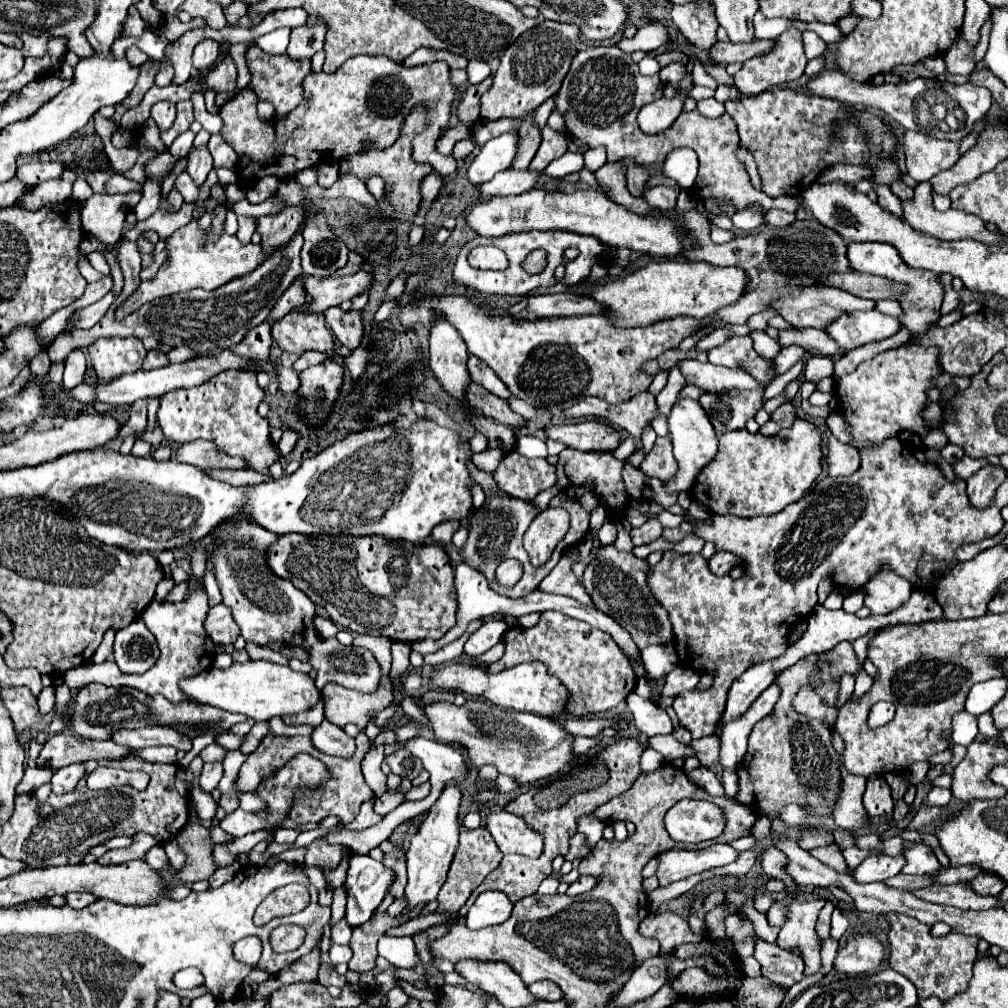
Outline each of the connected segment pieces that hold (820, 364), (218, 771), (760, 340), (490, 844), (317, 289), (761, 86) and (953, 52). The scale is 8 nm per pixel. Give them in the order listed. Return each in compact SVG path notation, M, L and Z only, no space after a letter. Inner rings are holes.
M809 356L805 362L805 378L819 382L825 376L833 376L833 362L827 356Z
M219 762L205 764L203 772L201 772L201 778L199 778L199 788L203 792L211 792L219 784L221 776L223 776L223 764L219 764Z
M753 332L751 338L753 338L754 349L764 358L773 359L781 350L779 344L767 336L765 332Z
M461 826L459 850L455 852L455 858L451 862L447 880L439 890L439 898L437 898L439 900L439 910L441 912L457 912L467 902L471 892L485 880L485 876L499 866L501 858L503 858L503 854L499 854L499 848L495 846L495 840L493 840L493 836L489 834L487 828L479 826L477 830L465 830Z
M359 270L351 276L339 276L339 278L315 278L305 274L303 286L313 296L313 304L309 308L301 306L303 312L323 312L329 306L339 306L345 300L353 300L355 296L367 292L373 284L373 274Z
M789 28L781 36L775 38L775 50L771 50L771 54L765 54L763 58L751 58L751 62L743 62L743 68L733 76L735 86L747 96L757 96L757 94L765 92L769 86L797 80L803 74L805 64L807 64L807 58L803 52L801 32Z
M961 36L951 46L951 50L943 54L943 60L947 64L947 74L971 74L975 68L973 48L967 46L967 42Z

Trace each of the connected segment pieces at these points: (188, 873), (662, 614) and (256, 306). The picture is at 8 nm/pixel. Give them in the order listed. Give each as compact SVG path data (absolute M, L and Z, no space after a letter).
M185 824L175 840L187 856L187 866L179 872L179 878L187 884L193 884L195 880L209 880L217 870L217 864L213 860L215 844L211 842L209 828L201 824Z
M601 546L597 558L585 568L583 574L585 590L591 594L595 606L615 622L619 622L641 650L649 644L673 644L675 640L667 610L663 610L655 602L653 592L647 584L649 570L651 566L647 564L647 560L641 560L629 552L619 552L615 546Z
M297 232L295 238L285 248L279 248L275 254L271 254L271 258L267 258L267 262L263 262L263 266L259 266L257 270L253 270L251 274L243 278L237 278L211 292L197 288L197 290L181 292L181 294L171 294L161 300L153 300L143 304L141 308L137 308L123 320L117 320L115 310L135 292L139 284L137 274L141 268L141 256L139 256L137 244L121 236L121 240L113 246L113 252L117 252L119 266L125 276L125 286L121 296L109 306L107 314L91 330L71 330L71 332L59 334L57 340L49 346L47 354L51 362L63 362L73 348L87 348L99 336L137 336L137 338L151 336L163 344L191 346L195 350L211 350L215 346L231 348L239 344L251 328L259 326L267 318L275 300L293 284L293 280L301 272L301 262L299 262L301 246L303 246L303 236L301 232Z

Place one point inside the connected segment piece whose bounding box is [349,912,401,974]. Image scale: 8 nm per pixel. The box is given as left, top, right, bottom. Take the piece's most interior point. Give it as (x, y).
(363, 942)

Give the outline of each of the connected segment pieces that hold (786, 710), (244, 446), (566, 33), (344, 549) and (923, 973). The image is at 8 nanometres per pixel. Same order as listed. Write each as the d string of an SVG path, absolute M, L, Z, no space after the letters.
M807 656L799 664L787 668L775 684L779 686L779 700L767 718L755 724L749 736L749 748L743 762L737 766L739 774L739 794L741 804L751 806L761 816L773 820L775 834L785 834L785 824L775 816L783 806L795 802L805 806L813 814L833 814L833 802L839 796L839 764L837 752L831 744L831 730L823 724L809 724L803 716L793 714L791 698L799 690L801 682L809 682L811 670L817 666L817 656Z
M223 370L215 376L211 376L209 380L205 380L203 384L199 384L199 386L179 388L179 390L167 392L161 398L161 406L159 406L159 412L157 412L157 422L159 422L167 442L187 443L196 439L211 440L219 446L219 450L225 450L231 456L247 458L247 462L251 462L253 470L269 474L267 466L271 466L271 462L279 460L279 452L277 452L275 444L269 438L267 420L257 414L257 404L263 400L263 396L265 396L265 392L257 386L257 380L255 380L253 372Z
M547 20L535 26L535 30L529 30L527 34L517 38L501 56L501 64L493 74L493 84L489 92L481 96L481 112L479 112L481 118L483 120L521 118L523 114L535 110L547 98L551 98L559 90L571 66L571 58L577 52L575 46L577 40L579 40L577 26Z
M285 534L267 548L269 570L293 582L343 630L371 636L385 636L393 642L417 642L425 638L439 640L457 624L455 570L447 552L437 542L411 546L411 542L385 540L383 536L331 536L331 534Z
M885 914L891 928L889 928L889 964L893 970L897 970L899 974L907 976L915 988L917 988L917 994L919 998L929 998L929 996L937 996L939 1000L947 1000L947 998L953 998L955 994L959 994L959 990L967 990L967 982L971 980L973 976L973 962L977 958L977 942L979 938L977 936L963 936L963 934L947 934L947 936L941 936L941 938L935 938L931 936L931 926L911 918L911 916L905 916L905 914Z

